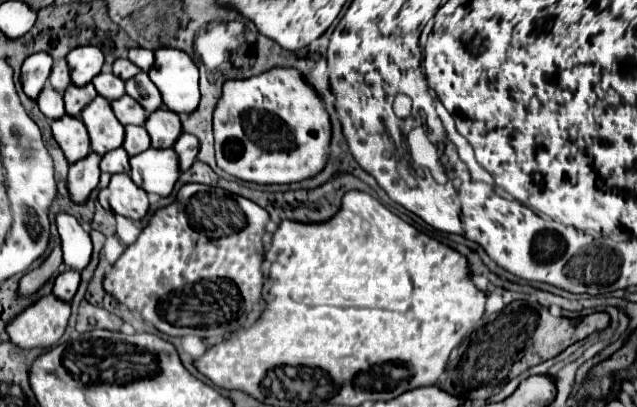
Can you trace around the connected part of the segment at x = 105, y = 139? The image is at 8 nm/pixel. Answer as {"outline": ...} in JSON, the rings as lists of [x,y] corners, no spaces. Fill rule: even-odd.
{"outline":[[[97,96],[91,104],[81,112],[81,120],[85,122],[91,138],[91,150],[97,154],[107,154],[123,144],[123,124],[115,118],[109,100]]]}

